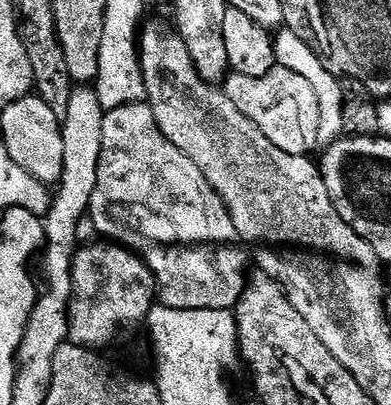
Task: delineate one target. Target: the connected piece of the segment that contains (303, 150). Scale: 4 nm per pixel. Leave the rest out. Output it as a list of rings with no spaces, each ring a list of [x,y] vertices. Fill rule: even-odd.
[[[276,65],[264,77],[244,77],[229,74],[224,80],[226,96],[276,145],[276,149],[284,149],[284,153],[309,156],[310,151],[319,150],[320,106],[316,92],[304,77]]]

